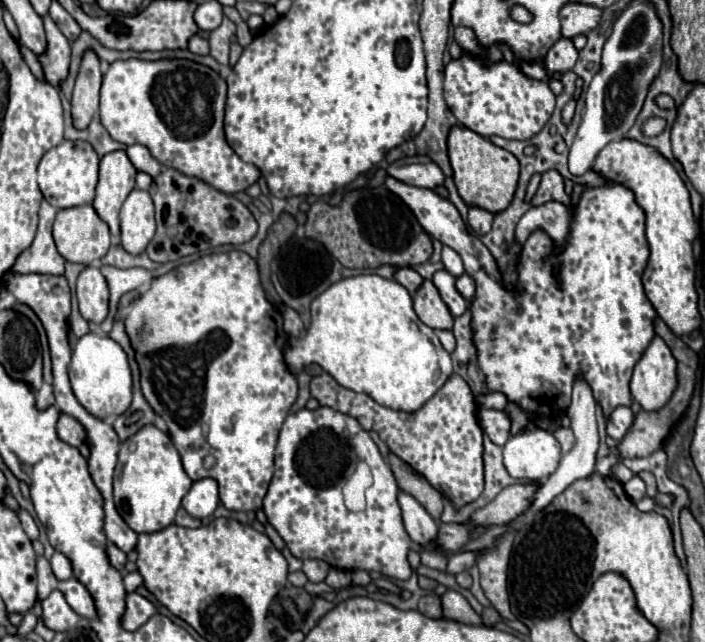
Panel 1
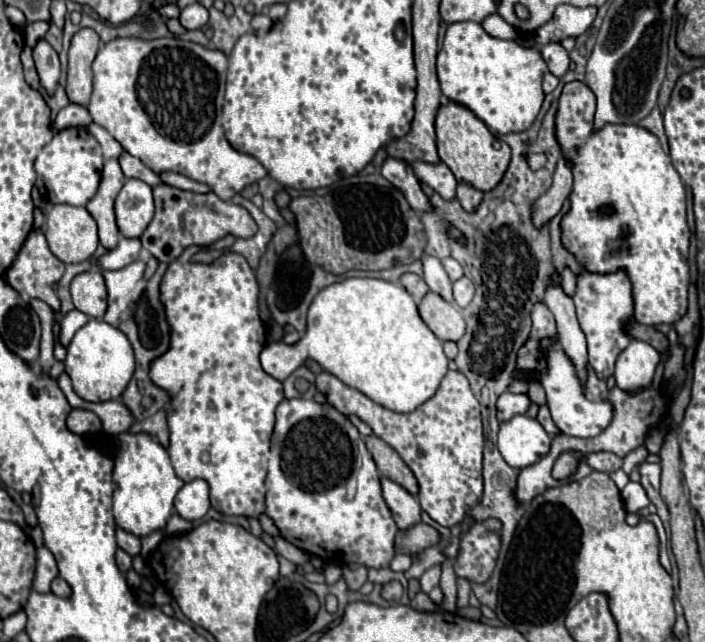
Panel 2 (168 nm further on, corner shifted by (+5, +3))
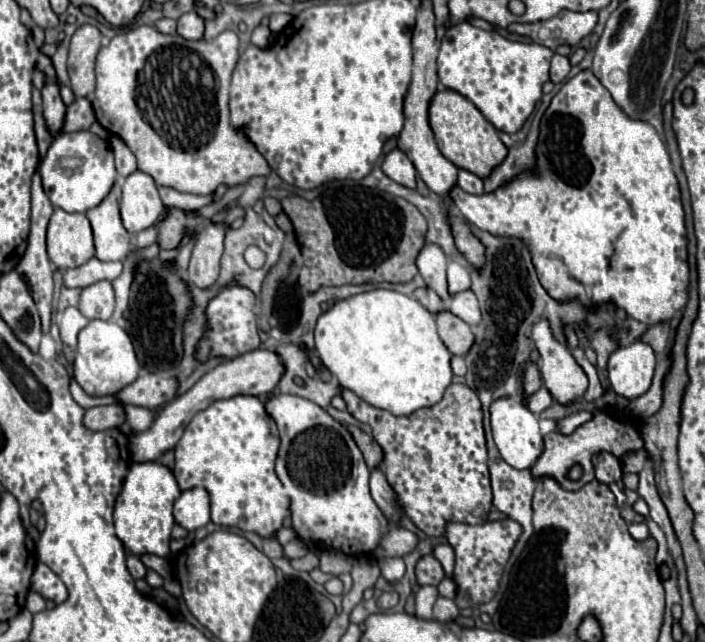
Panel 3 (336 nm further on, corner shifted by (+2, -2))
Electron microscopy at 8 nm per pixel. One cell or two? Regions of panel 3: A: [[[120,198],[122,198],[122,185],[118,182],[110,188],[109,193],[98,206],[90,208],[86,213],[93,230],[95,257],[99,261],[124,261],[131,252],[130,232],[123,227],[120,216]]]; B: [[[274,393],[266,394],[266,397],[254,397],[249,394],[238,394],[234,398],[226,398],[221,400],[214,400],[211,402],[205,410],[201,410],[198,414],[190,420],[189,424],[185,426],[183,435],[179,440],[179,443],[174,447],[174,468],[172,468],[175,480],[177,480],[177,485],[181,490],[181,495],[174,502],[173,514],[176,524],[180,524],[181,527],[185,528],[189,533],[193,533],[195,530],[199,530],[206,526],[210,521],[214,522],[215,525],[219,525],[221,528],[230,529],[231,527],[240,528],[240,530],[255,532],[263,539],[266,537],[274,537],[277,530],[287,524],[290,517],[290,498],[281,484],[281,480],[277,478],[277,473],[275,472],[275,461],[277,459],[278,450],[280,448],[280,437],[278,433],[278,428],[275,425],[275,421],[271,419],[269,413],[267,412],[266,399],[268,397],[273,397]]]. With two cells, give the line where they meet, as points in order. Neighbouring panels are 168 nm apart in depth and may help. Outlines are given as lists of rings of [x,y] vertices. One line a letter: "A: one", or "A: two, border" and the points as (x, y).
A: one
B: two, border (181, 491), (190, 487), (202, 487), (209, 496), (209, 517), (211, 520)

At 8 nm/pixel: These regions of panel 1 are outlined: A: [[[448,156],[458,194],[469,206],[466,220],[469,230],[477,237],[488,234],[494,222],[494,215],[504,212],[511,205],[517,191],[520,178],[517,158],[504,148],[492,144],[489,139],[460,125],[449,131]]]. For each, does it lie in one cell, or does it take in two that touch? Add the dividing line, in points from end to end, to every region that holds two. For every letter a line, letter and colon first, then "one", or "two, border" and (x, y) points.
A: two, border (469, 207), (482, 207), (494, 214)

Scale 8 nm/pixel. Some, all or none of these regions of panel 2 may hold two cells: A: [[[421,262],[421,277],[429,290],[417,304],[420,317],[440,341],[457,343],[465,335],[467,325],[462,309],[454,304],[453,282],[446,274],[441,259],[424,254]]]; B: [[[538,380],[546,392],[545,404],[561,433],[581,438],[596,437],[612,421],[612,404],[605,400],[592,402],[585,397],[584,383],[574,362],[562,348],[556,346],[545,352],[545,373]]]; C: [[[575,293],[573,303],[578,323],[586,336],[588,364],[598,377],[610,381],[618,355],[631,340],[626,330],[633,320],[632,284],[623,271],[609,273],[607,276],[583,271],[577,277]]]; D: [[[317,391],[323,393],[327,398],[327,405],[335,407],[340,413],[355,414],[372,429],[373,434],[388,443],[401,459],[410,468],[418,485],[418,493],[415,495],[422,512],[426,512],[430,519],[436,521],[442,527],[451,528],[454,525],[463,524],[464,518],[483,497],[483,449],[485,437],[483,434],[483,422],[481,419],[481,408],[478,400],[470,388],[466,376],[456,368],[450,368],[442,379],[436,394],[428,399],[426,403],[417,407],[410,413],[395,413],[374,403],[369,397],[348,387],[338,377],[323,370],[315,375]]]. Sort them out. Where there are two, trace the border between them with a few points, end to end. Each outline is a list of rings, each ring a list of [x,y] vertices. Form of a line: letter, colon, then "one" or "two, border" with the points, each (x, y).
A: two, border (429, 290), (436, 292), (453, 303)
B: one
C: one
D: one

